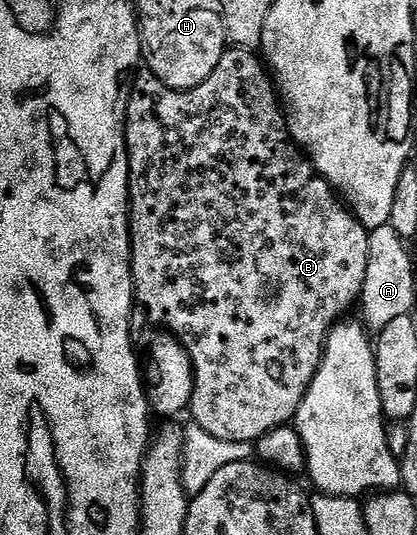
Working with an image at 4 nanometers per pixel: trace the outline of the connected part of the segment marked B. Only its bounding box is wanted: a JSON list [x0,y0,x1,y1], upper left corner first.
[126,46,370,444]

